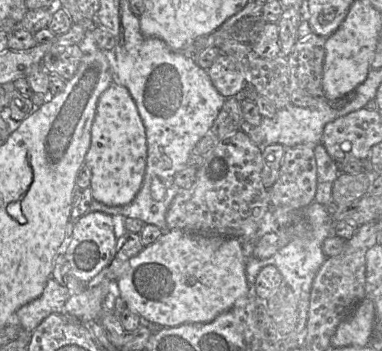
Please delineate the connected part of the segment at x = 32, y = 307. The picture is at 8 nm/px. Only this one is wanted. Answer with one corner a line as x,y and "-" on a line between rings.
51,277
47,281
43,293
16,312
25,332
32,334
47,316
53,313
62,313
69,296
66,287

